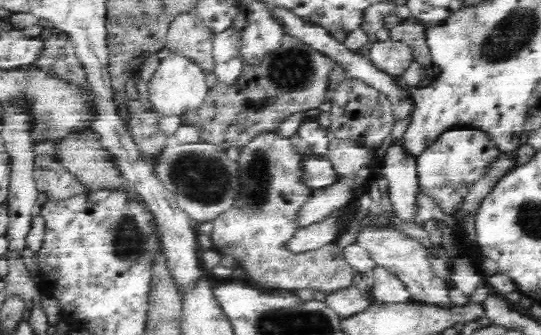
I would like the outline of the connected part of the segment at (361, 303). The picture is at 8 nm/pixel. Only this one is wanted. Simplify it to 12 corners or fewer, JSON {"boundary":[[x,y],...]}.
{"boundary":[[353,284],[325,296],[342,319],[366,310],[370,292]]}

